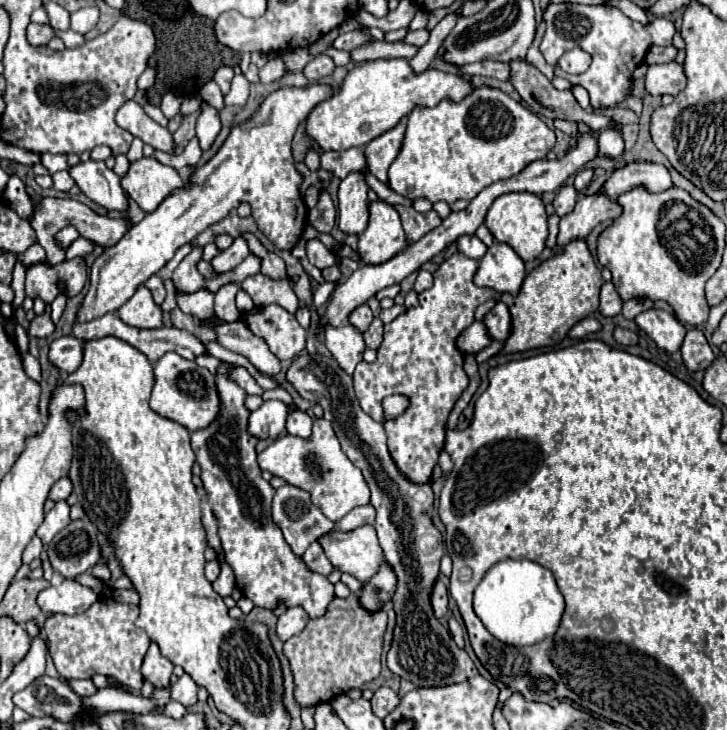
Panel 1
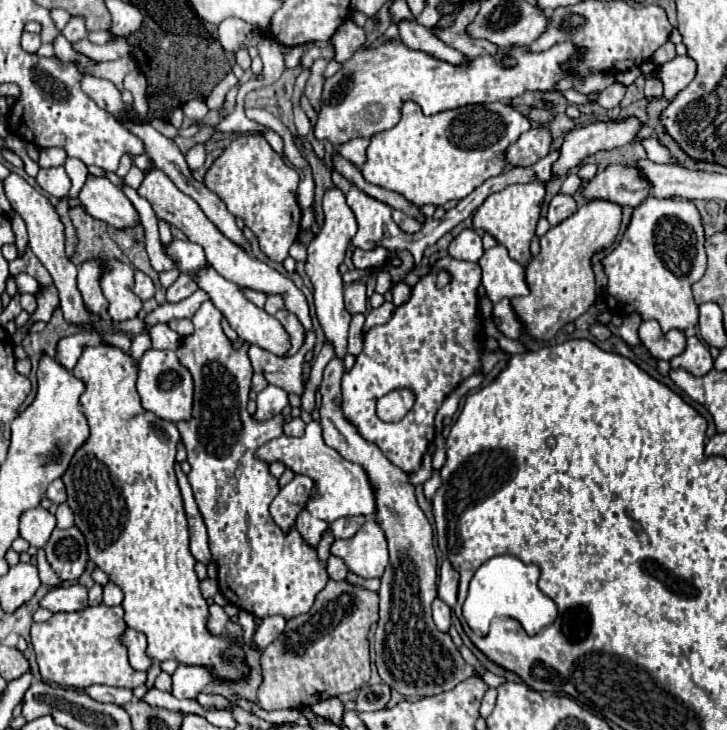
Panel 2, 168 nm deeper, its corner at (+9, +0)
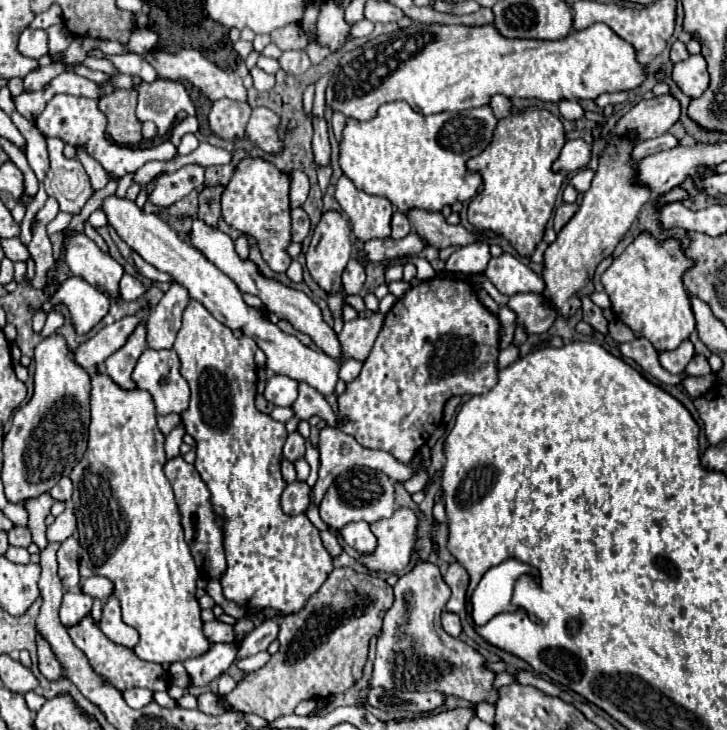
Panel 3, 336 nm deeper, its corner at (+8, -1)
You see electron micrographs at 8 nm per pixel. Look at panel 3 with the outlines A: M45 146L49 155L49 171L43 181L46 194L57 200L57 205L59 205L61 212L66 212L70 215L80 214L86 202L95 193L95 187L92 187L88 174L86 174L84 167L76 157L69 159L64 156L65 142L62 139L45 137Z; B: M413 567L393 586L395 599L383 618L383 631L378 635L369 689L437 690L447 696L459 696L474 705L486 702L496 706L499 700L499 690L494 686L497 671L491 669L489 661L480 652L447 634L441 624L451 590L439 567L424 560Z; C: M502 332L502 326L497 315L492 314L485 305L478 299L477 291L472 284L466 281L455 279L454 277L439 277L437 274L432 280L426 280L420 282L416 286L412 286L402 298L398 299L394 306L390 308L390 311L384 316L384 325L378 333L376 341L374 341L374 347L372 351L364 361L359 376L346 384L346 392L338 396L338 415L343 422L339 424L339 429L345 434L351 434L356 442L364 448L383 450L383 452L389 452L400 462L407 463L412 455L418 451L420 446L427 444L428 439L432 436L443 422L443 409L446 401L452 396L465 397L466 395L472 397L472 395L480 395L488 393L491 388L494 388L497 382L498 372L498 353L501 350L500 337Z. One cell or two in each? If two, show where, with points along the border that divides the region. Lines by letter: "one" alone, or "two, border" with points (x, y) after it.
A: one
B: one
C: one

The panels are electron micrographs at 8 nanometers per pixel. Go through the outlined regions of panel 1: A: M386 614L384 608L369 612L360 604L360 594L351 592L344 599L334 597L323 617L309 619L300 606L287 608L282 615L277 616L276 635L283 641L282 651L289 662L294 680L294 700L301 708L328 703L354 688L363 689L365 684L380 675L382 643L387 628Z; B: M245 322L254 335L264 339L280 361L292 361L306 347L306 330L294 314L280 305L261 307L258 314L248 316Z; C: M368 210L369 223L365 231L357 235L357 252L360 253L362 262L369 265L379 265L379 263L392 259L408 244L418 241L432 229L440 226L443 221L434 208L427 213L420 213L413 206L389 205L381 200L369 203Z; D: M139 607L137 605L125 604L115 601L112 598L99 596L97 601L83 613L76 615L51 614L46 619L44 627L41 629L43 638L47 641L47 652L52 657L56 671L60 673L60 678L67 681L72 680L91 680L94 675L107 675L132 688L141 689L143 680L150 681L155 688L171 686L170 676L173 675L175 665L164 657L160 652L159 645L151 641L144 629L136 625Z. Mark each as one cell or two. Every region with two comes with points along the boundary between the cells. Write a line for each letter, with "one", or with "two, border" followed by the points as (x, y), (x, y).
A: two, border (309, 619), (297, 633), (283, 642)
B: one
C: two, border (395, 206), (394, 208), (399, 215), (408, 243)
D: two, border (151, 641), (140, 665), (143, 679)

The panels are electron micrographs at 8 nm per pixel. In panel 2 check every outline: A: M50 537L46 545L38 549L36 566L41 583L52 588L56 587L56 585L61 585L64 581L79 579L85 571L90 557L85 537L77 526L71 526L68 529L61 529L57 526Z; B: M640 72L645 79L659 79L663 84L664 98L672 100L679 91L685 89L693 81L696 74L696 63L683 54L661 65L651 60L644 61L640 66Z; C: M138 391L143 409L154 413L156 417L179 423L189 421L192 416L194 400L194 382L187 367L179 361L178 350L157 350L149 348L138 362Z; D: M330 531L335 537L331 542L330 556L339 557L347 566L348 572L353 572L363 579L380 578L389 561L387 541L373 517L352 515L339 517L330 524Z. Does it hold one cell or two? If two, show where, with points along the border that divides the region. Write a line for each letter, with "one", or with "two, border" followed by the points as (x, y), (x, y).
A: two, border (43, 548), (43, 555), (47, 563), (63, 581)
B: one
C: one
D: two, border (369, 517), (351, 536), (335, 539)

